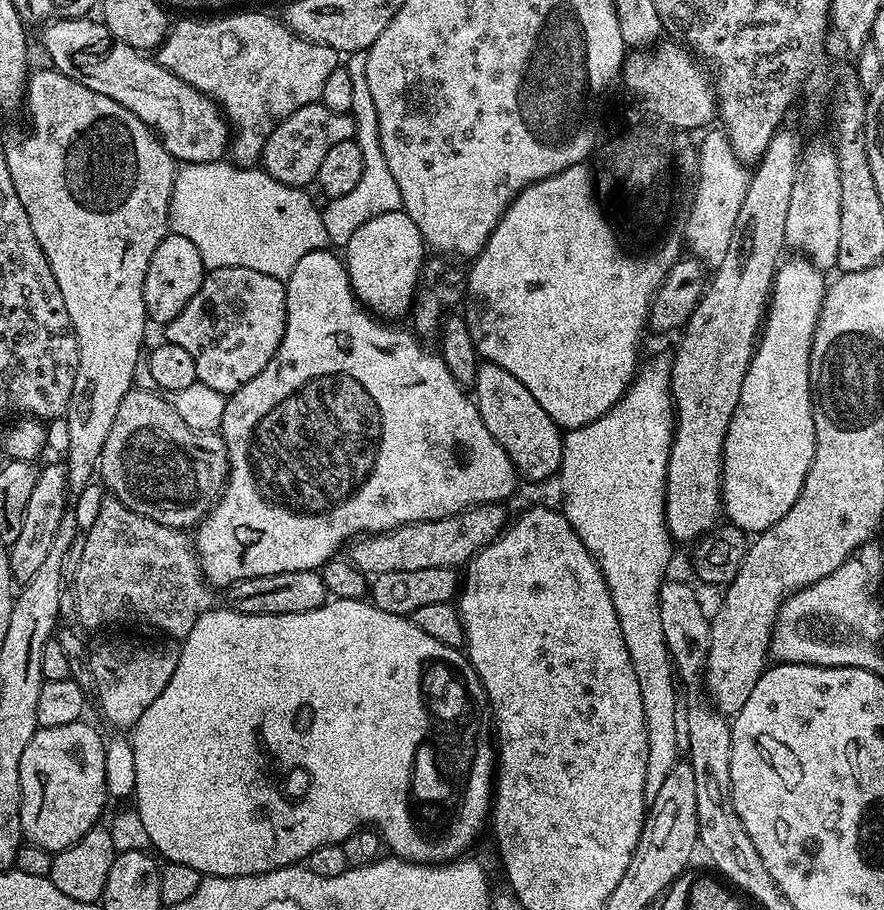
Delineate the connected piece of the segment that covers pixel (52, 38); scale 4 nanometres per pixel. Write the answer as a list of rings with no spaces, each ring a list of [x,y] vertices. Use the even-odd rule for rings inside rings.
[[[77,18],[45,23],[40,40],[44,43],[45,54],[48,55],[47,63],[55,71],[66,74],[66,78],[74,78],[74,82],[82,82],[86,90],[94,90],[94,94],[106,94],[106,98],[114,98],[114,102],[126,106],[132,114],[142,118],[142,122],[151,126],[160,137],[160,141],[173,160],[188,166],[212,166],[223,161],[230,148],[230,125],[224,113],[220,111],[220,105],[206,94],[194,90],[190,82],[182,82],[178,74],[170,74],[170,70],[162,67],[155,58],[134,46],[112,42],[105,52],[100,52],[97,56],[88,52],[88,22],[87,19]]]

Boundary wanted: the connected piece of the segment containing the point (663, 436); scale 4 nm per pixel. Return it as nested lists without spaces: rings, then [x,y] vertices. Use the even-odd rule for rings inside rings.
[[[667,359],[652,360],[641,363],[637,374],[633,378],[632,383],[628,385],[624,392],[624,397],[614,405],[606,414],[602,414],[602,418],[598,418],[593,424],[587,424],[581,428],[569,428],[563,433],[564,449],[562,450],[562,462],[558,473],[558,481],[560,480],[560,492],[564,495],[564,505],[562,511],[565,518],[570,522],[570,526],[574,530],[574,534],[578,534],[578,538],[582,538],[582,546],[586,546],[586,550],[590,550],[590,554],[595,556],[596,563],[604,572],[604,581],[610,590],[610,598],[614,602],[614,610],[618,614],[618,626],[622,626],[622,642],[626,642],[626,650],[630,654],[630,662],[634,666],[634,674],[638,678],[638,690],[642,694],[642,710],[646,718],[646,742],[648,743],[648,753],[646,754],[646,790],[644,791],[645,805],[650,805],[654,802],[654,798],[658,798],[658,794],[666,777],[670,774],[670,770],[674,770],[674,766],[682,756],[682,724],[676,720],[676,688],[678,689],[678,680],[674,675],[672,667],[672,656],[668,652],[666,646],[666,634],[662,634],[662,618],[658,618],[658,594],[660,593],[660,585],[666,579],[664,567],[672,560],[672,547],[674,541],[668,535],[668,527],[664,521],[664,479],[666,478],[666,466],[668,465],[668,455],[670,454],[670,446],[672,445],[672,430],[674,427],[674,412],[672,402],[672,370]]]

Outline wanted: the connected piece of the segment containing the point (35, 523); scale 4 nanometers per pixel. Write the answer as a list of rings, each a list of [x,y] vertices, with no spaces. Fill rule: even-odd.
[[[63,463],[43,465],[38,474],[38,482],[34,482],[34,491],[30,493],[26,514],[22,514],[22,530],[17,540],[8,548],[12,579],[17,585],[30,582],[30,577],[38,571],[46,559],[50,545],[54,542],[54,534],[58,534],[58,526],[62,524],[62,518],[69,504],[70,489],[65,465]]]

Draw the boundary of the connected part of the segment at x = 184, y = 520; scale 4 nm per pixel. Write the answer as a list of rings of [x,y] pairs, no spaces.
[[[133,387],[126,398],[122,398],[118,414],[114,414],[114,426],[110,426],[110,434],[104,447],[108,454],[101,456],[98,465],[99,479],[103,487],[117,500],[130,506],[130,510],[171,528],[195,529],[212,511],[224,492],[228,478],[228,450],[224,445],[224,437],[192,431],[186,426],[186,422],[182,422],[178,410],[174,410],[171,399],[165,398],[159,391],[147,392],[140,387]]]

